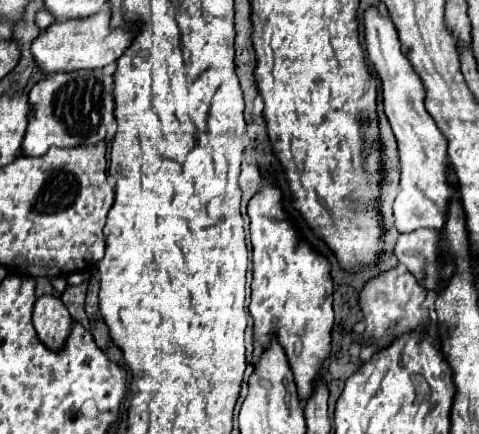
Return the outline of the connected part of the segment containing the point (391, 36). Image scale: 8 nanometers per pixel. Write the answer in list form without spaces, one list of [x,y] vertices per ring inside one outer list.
[[[375,5],[367,7],[363,13],[365,27],[365,49],[367,59],[373,65],[377,77],[381,79],[385,115],[397,139],[399,163],[401,163],[401,191],[393,203],[395,227],[399,233],[411,233],[421,227],[441,229],[447,217],[447,203],[451,199],[451,189],[445,177],[447,169],[447,139],[437,129],[433,117],[423,105],[423,85],[413,71],[409,59],[401,53],[397,29],[391,17],[381,17]]]

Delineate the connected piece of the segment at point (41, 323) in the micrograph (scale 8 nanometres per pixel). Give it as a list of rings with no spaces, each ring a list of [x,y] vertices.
[[[41,295],[33,305],[33,325],[41,341],[47,347],[57,349],[69,335],[71,315],[59,297]]]

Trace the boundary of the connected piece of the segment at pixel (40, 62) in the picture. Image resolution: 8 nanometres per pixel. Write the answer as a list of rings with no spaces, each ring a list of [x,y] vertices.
[[[105,5],[105,9],[97,13],[97,17],[89,17],[89,21],[55,21],[31,43],[31,55],[35,65],[43,73],[55,75],[79,69],[101,69],[117,61],[117,57],[121,57],[121,53],[129,47],[133,35],[125,29],[111,29],[109,17],[111,13]]]

